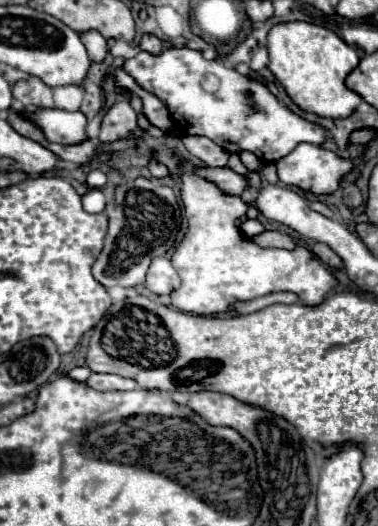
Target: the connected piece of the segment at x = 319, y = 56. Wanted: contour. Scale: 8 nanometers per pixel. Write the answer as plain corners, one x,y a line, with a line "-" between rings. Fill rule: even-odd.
303,21
275,25
267,35
267,51
271,73
299,109
327,119
345,119
359,107
361,97
345,87
345,77
359,65
359,53
331,29

